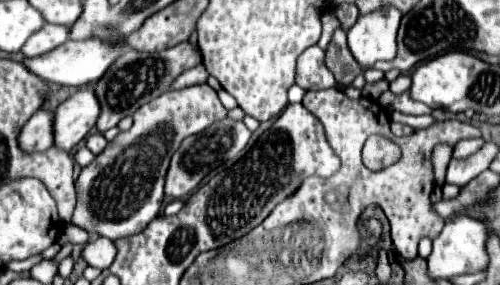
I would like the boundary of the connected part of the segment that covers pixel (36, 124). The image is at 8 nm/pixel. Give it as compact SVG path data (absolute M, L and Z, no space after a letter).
M40 108L20 132L20 148L26 152L42 152L54 144L54 110Z

